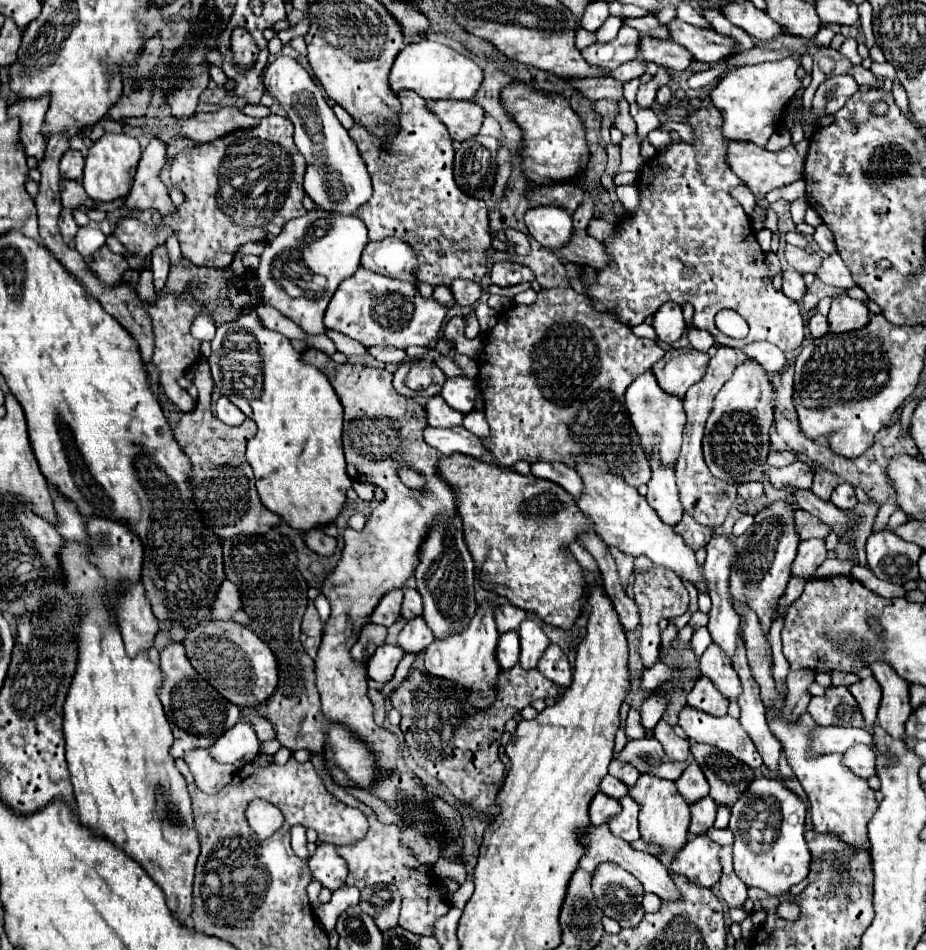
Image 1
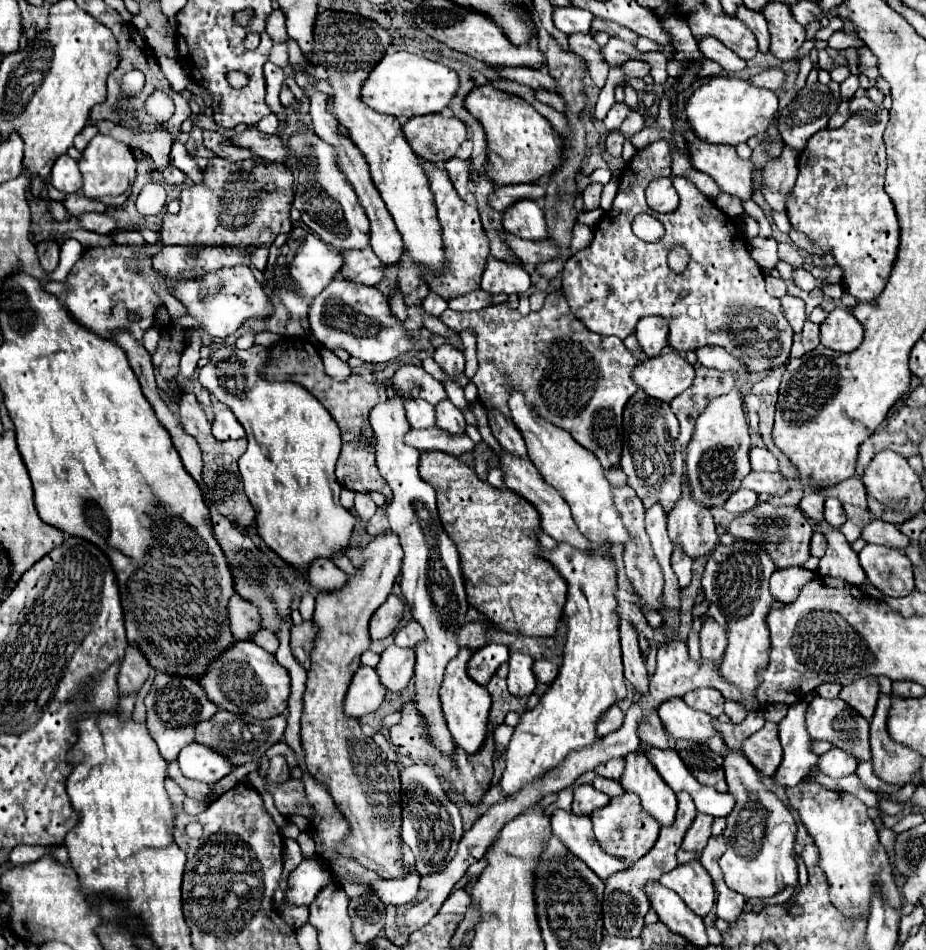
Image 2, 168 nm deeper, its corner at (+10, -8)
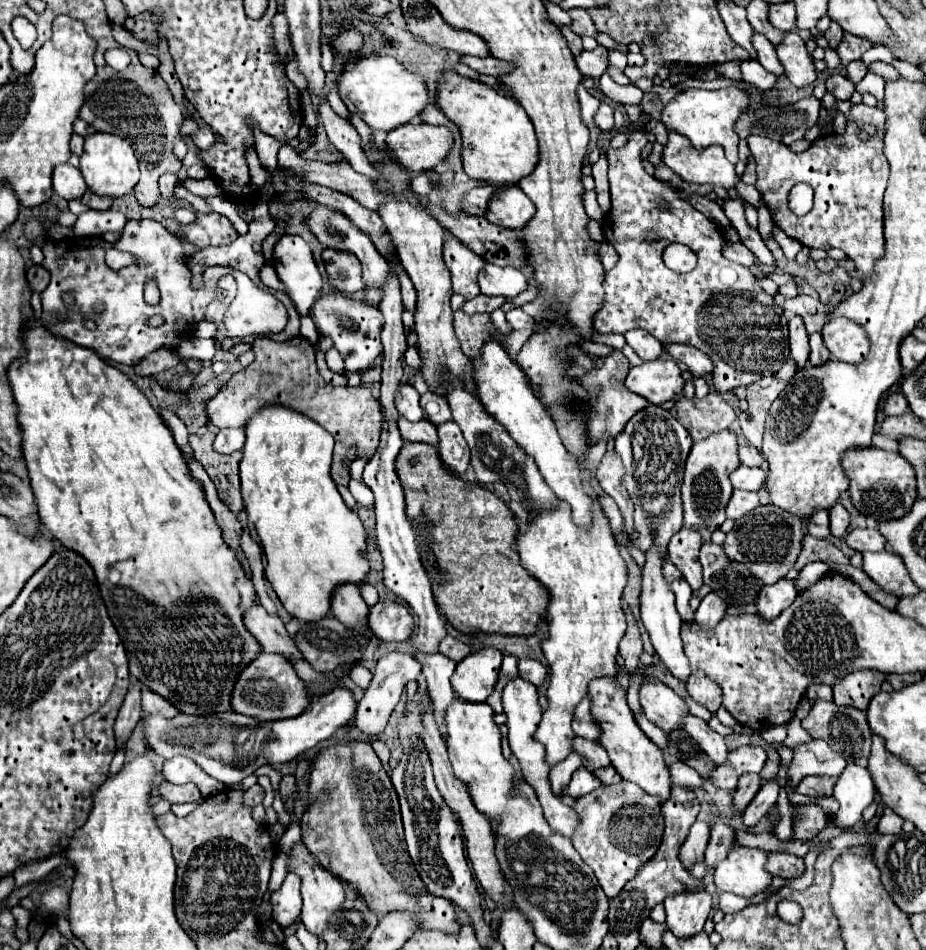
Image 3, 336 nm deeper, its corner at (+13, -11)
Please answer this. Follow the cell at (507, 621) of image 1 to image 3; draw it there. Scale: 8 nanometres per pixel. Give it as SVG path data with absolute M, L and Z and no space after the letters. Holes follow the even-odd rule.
M447 635L447 637L439 643L439 651L441 651L445 657L453 659L455 663L459 663L459 661L463 661L463 659L469 655L469 645L465 645L465 643L461 643L459 639Z

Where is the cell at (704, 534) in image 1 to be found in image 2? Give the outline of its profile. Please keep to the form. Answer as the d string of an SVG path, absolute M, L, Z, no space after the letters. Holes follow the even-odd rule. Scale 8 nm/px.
M676 548L674 554L672 554L672 570L678 576L680 588L690 584L690 578L692 578L692 574L690 574L692 572L692 560L688 560L688 556L684 556L684 552L680 552L680 548Z

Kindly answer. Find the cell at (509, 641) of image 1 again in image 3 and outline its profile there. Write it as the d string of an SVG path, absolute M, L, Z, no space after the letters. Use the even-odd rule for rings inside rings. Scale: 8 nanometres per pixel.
M481 649L477 653L467 655L453 673L453 691L465 701L483 703L493 693L497 673L501 667L501 651L497 649Z

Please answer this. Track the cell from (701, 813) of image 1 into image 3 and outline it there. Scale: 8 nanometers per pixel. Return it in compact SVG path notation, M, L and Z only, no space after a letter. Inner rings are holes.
M695 821L687 839L685 839L685 843L681 845L681 851L679 851L681 863L685 867L691 867L693 863L701 863L707 841L709 841L709 823Z

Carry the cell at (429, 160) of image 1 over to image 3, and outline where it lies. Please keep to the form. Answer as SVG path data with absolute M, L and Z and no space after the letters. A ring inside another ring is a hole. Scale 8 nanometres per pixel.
M445 233L447 241L443 245L445 263L451 271L453 281L453 293L461 293L465 299L473 299L479 293L477 285L477 273L481 267L485 267L485 261L473 253L467 245L463 245L453 233Z

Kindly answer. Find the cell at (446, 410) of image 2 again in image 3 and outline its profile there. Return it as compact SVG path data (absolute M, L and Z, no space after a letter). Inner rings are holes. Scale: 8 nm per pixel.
M445 421L441 423L441 427L437 427L439 431L439 455L443 459L443 463L457 475L463 475L469 467L469 447L461 435L461 429L457 427L457 423L453 421Z

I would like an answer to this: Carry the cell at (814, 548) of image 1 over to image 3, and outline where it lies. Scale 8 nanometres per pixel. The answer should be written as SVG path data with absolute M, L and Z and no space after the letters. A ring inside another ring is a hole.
M781 579L769 587L763 587L759 593L759 599L757 599L757 613L761 617L765 617L767 621L771 621L793 603L797 593L799 591L797 591L793 579Z

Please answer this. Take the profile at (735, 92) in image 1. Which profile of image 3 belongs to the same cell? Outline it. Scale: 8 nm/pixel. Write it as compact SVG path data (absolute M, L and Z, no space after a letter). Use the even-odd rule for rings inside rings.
M729 87L729 89L687 89L679 93L669 105L663 107L661 121L667 129L675 129L681 135L685 135L693 147L703 149L709 145L721 145L725 149L725 155L731 163L737 163L737 143L739 135L735 131L737 119L751 107L751 99L745 91Z

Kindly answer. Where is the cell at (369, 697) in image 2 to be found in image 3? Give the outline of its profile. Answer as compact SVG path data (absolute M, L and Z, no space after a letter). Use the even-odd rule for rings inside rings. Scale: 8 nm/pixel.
M337 687L329 695L323 695L317 701L313 701L311 707L301 715L289 719L265 721L265 723L233 711L211 713L211 715L181 713L173 719L165 719L163 715L147 715L145 737L149 747L155 749L165 759L171 759L175 755L185 755L193 759L205 773L225 783L227 787L233 787L241 783L247 775L251 775L257 767L269 763L287 763L297 755L305 753L307 749L329 739L337 729L349 725L355 719L355 713L357 713L355 693L347 687Z

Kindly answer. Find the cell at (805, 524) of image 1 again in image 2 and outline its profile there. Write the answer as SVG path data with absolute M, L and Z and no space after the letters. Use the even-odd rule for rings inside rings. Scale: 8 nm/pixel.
M760 502L750 512L736 516L730 522L728 532L736 540L748 540L762 546L770 554L778 570L802 566L810 558L812 522L804 516L804 512L798 506L774 506L770 502Z

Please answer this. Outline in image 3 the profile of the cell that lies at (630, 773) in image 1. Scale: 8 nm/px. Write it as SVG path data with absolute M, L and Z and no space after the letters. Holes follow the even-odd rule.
M577 737L577 739L573 739L573 749L579 749L579 751L583 751L583 755L587 755L585 767L589 771L595 771L595 769L601 769L601 767L609 767L611 765L607 751L601 745L597 745L595 741L591 743L589 739Z

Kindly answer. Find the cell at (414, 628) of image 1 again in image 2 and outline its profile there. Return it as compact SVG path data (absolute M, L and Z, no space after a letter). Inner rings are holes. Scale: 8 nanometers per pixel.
M388 646L380 654L380 662L374 670L380 678L380 684L384 684L386 690L400 692L414 676L414 664L416 664L416 656L412 650Z

